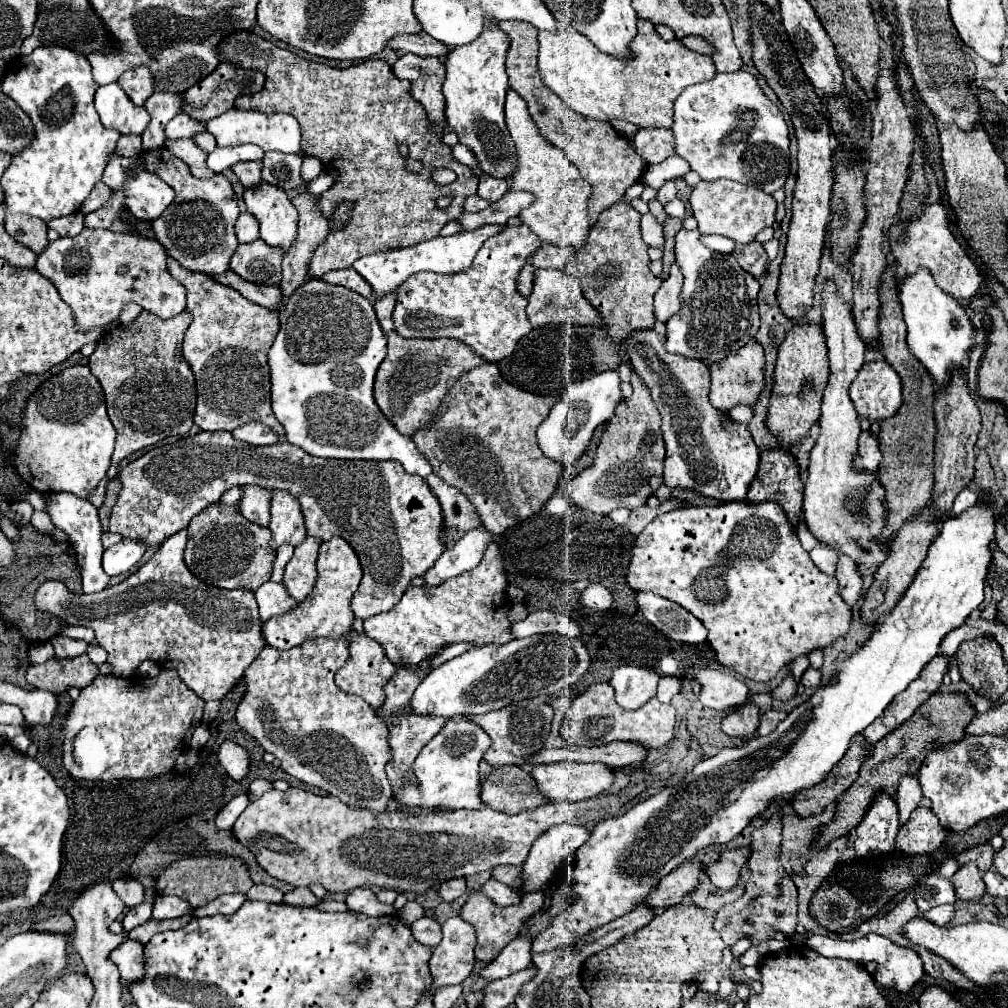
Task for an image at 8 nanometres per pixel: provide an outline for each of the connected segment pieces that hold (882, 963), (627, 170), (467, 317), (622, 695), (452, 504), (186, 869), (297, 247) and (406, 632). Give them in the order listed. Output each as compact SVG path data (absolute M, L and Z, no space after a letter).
M867 934L859 940L853 940L853 942L845 942L845 940L833 940L833 938L827 938L827 936L809 936L807 938L807 948L815 950L817 954L821 956L837 956L837 958L847 958L847 960L855 960L859 964L869 964L869 962L875 962L877 968L873 972L873 978L877 984L885 986L885 988L893 988L901 994L909 994L913 990L913 986L921 980L921 976L925 974L923 972L923 962L921 958L917 956L915 950L911 948L901 948L901 946L895 946L889 938L883 938L879 934Z
M499 22L499 28L509 34L511 46L507 52L507 76L509 76L509 88L515 90L529 106L529 114L533 122L539 126L541 134L551 140L551 144L559 146L563 152L567 152L569 160L579 168L583 180L587 180L593 186L593 196L589 200L589 214L593 220L609 208L611 204L619 202L625 194L625 190L635 184L643 170L647 168L647 162L631 148L625 136L615 132L615 128L609 122L597 122L591 118L581 118L579 114L571 114L567 106L563 106L563 100L551 92L537 72L537 28L527 22Z
M503 226L499 234L491 236L477 252L473 266L467 272L443 276L443 274L433 274L433 272L419 272L407 278L399 286L397 294L397 306L393 312L393 322L395 322L395 332L403 338L451 338L457 342L463 342L469 346L475 354L479 354L487 362L499 362L507 358L517 342L531 332L531 322L527 320L525 306L527 298L523 298L517 288L517 276L519 270L525 266L529 254L533 254L543 242L527 230L527 226Z
M621 666L613 670L611 686L615 688L615 702L625 710L639 710L657 690L659 676L645 666Z
M429 474L425 478L425 482L437 496L441 510L443 510L441 542L445 542L445 546L453 546L467 530L481 526L481 518L479 518L477 510L473 508L469 498L463 496L463 492L459 492L457 488L439 480L435 474Z
M203 856L203 858L177 860L157 878L157 884L159 884L157 886L159 894L173 894L173 896L185 898L187 902L191 902L193 908L205 906L207 902L213 902L215 898L227 892L245 894L253 886L243 860L231 858L231 856Z
M299 194L291 200L295 208L299 210L299 226L295 242L291 244L291 250L285 252L283 264L281 264L281 290L283 290L283 302L289 294L297 290L307 280L307 268L309 260L315 252L315 246L319 246L329 232L327 220L319 214L317 198L311 194Z
M491 542L475 570L463 572L437 588L407 588L393 610L367 618L363 628L383 646L385 656L393 664L419 664L455 642L469 642L477 648L487 644L507 644L513 636L511 622L507 618L511 598L505 596L505 588L507 576L503 558L499 546Z

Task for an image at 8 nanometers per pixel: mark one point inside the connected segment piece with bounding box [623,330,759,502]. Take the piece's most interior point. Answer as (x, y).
(709, 454)

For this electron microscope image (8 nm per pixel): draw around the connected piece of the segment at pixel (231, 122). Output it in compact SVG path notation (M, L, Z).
M227 110L207 122L207 131L217 138L219 146L237 146L237 144L257 144L263 150L279 150L285 154L301 154L301 132L299 124L291 114L263 114L263 112L243 112L243 110Z

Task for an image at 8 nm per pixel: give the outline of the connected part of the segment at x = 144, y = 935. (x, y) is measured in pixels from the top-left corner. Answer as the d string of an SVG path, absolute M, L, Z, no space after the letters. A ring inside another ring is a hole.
M185 914L185 916L179 916L179 918L169 918L169 920L155 920L155 918L151 918L151 920L147 920L145 924L135 926L135 928L127 934L127 938L145 944L147 940L151 940L151 938L153 938L155 934L159 934L159 932L177 930L177 928L185 926L191 918L193 918L191 914Z

